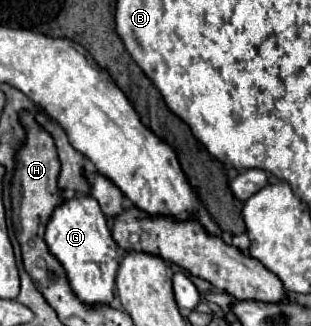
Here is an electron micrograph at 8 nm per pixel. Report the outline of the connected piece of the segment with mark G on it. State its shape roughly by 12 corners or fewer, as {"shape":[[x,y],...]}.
{"shape":[[93,197],[59,205],[45,243],[83,305],[113,301],[121,251]]}

